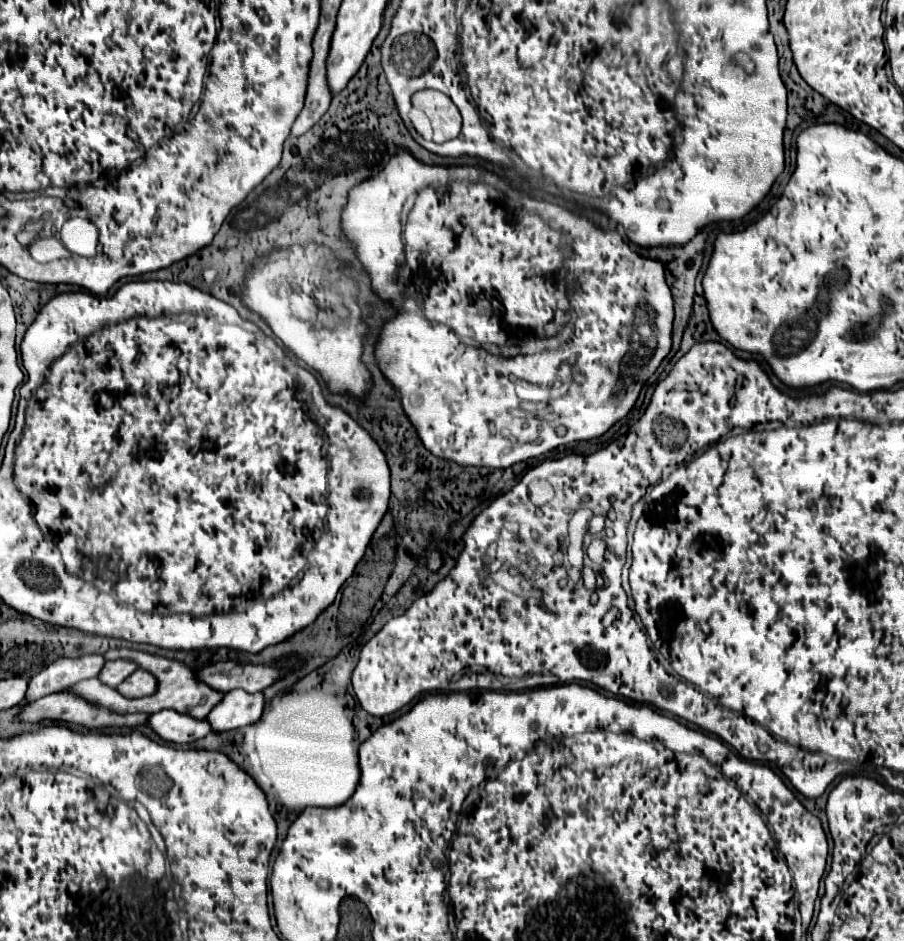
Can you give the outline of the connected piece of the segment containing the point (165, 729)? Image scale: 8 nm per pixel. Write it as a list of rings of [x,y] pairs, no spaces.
[[[173,709],[153,713],[149,717],[149,725],[161,739],[177,745],[193,743],[213,731],[207,719],[185,717],[183,713],[175,713]]]

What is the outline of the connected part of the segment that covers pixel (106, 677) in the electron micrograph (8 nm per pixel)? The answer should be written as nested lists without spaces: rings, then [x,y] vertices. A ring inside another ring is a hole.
[[[119,659],[119,661],[107,661],[105,667],[99,673],[99,679],[105,685],[109,685],[109,687],[117,687],[119,683],[123,683],[137,669],[139,667],[133,661],[123,661],[123,659]]]

